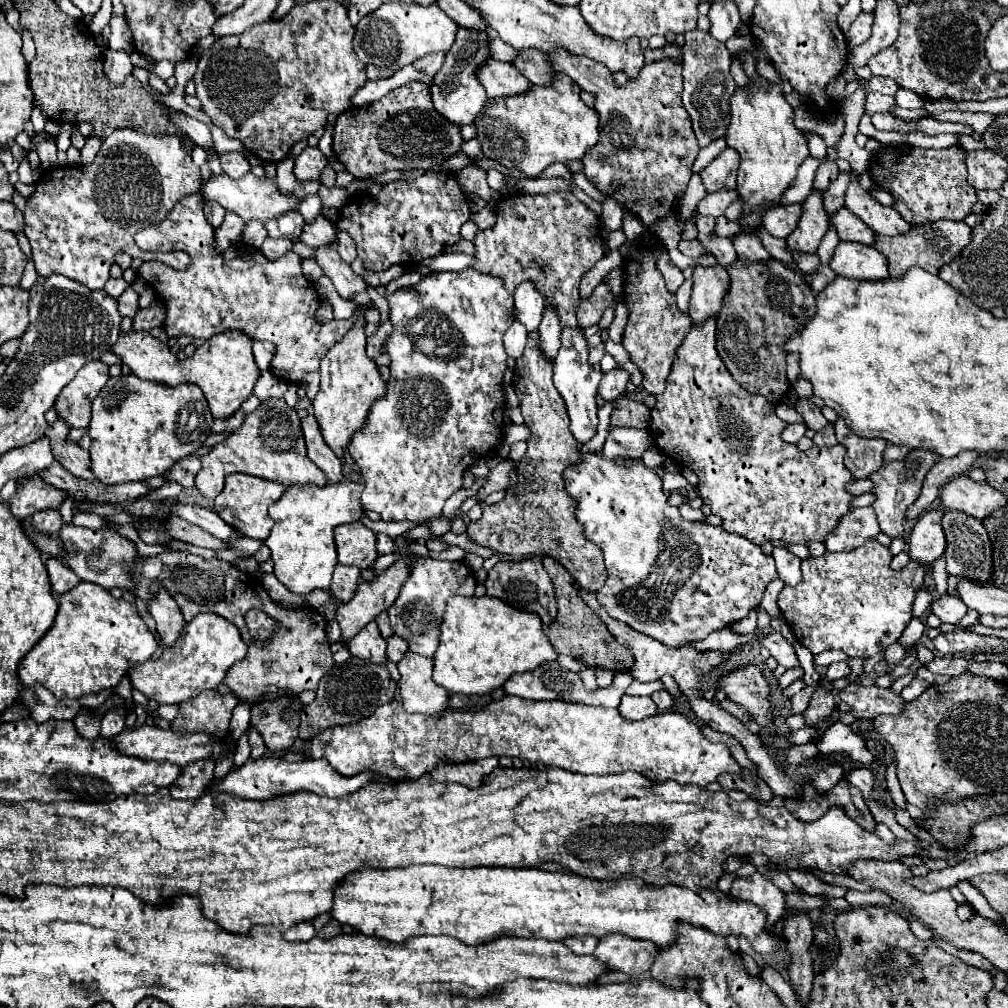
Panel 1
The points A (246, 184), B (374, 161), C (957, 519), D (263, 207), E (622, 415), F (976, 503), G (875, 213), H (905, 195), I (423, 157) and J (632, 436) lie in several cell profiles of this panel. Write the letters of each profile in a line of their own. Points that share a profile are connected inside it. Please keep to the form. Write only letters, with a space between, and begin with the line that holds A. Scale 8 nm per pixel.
A D
B I
C
E
F
G
H
J

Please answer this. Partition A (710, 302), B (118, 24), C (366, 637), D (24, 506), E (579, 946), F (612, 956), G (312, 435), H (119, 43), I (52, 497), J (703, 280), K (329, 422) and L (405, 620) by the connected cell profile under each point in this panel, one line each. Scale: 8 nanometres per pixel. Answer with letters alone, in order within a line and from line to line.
A J
B H
C
D I
E
F
G
K
L

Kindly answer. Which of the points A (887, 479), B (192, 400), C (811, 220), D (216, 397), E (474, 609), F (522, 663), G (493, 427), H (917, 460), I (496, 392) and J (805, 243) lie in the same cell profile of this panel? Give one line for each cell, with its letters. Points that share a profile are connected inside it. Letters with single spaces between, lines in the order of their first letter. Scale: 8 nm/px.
A H
B
C J
D
E F
G I

